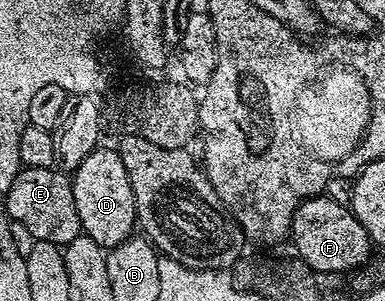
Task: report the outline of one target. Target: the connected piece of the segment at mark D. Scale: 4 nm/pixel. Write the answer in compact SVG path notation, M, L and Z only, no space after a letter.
M97 147L90 155L86 155L76 172L71 174L70 180L74 191L74 207L78 207L83 236L98 243L101 249L111 251L115 245L121 245L133 236L138 225L137 207L119 152L115 148L104 148Z

